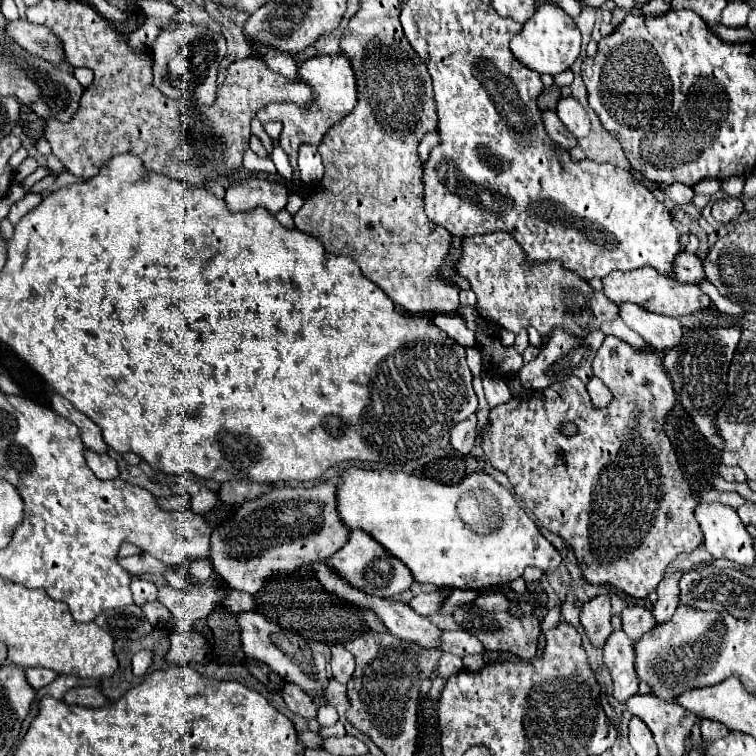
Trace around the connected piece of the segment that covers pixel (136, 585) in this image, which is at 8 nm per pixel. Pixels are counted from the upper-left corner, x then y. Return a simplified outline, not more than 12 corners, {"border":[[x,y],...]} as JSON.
{"border":[[134,578],[130,590],[134,604],[156,600],[158,588],[152,582]]}

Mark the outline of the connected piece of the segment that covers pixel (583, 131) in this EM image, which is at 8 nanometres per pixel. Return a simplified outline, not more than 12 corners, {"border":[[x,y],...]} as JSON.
{"border":[[562,98],[558,118],[576,136],[590,132],[590,120],[576,98]]}

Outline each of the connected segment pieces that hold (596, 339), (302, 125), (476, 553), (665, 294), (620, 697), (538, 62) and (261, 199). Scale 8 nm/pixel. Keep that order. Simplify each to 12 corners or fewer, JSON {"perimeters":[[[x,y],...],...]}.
{"perimeters":[[[556,330],[520,370],[524,388],[542,390],[568,376],[584,384],[602,346],[600,330],[572,338]],[[342,54],[308,58],[308,106],[268,104],[258,116],[284,124],[280,146],[296,166],[300,144],[320,144],[356,106]],[[340,472],[338,514],[436,588],[552,572],[486,472]],[[654,268],[608,274],[606,298],[680,318],[710,306],[698,286]],[[624,630],[610,634],[604,664],[612,694],[626,702],[638,692],[632,640]],[[542,4],[510,40],[516,60],[556,76],[578,60],[574,20]],[[248,178],[226,190],[230,212],[258,206],[278,214],[288,204],[282,182]]]}

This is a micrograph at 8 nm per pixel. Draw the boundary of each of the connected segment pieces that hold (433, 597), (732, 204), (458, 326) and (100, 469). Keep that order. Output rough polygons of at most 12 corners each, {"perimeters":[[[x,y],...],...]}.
{"perimeters":[[[442,590],[418,594],[408,606],[420,616],[430,616],[442,606]],[[716,198],[714,220],[726,224],[744,210],[740,198]],[[436,314],[434,322],[464,348],[474,346],[474,332],[458,314]],[[86,450],[86,462],[98,478],[118,478],[118,464],[108,454]]]}

